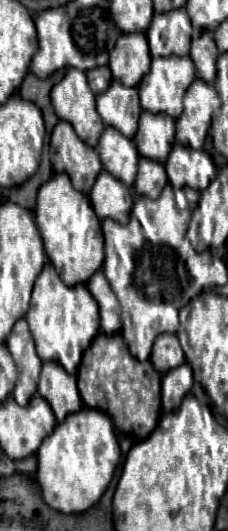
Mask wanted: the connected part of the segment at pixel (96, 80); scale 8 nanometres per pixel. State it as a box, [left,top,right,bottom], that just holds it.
[87,66,111,94]

